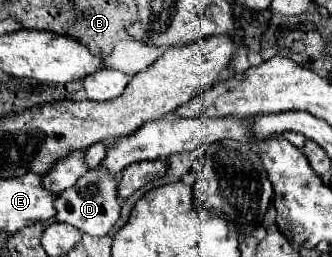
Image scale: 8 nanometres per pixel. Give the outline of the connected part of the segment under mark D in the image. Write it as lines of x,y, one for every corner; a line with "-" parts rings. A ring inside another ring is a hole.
92,169
82,179
78,179
76,185
72,185
68,191
62,191
56,199
56,221
68,223
76,227
82,233
88,233
92,237
104,237
114,227
114,223
120,217
120,201
116,195
116,183
118,179
108,179
108,175
100,175
100,171

